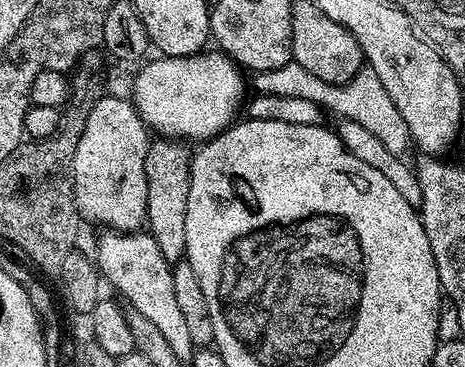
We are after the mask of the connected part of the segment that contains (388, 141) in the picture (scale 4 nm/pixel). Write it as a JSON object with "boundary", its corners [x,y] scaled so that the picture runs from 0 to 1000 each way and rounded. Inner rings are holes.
{"boundary":[[[632,163],[617,177],[563,193],[540,213],[538,232],[551,253],[578,253],[581,259],[609,259],[639,270],[667,270],[667,281],[684,281],[699,300],[723,308],[725,322],[761,324],[761,335],[787,346],[787,357],[802,362],[832,406],[849,417],[875,420],[886,395],[886,371],[873,346],[873,324],[865,324],[865,302],[847,292],[847,270],[839,270],[834,251],[822,237],[813,204],[802,188],[781,185],[761,204],[742,232],[705,232],[684,204],[667,204],[658,183],[649,183]]]}

